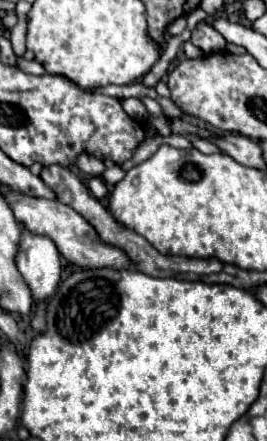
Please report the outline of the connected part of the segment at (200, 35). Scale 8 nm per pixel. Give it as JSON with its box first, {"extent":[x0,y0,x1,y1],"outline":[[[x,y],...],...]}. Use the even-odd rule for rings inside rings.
{"extent":[190,22,226,54],"outline":[[[200,22],[192,30],[190,42],[194,46],[198,46],[204,54],[216,54],[216,52],[222,52],[226,48],[226,40],[222,38],[222,34],[208,22]]]}

